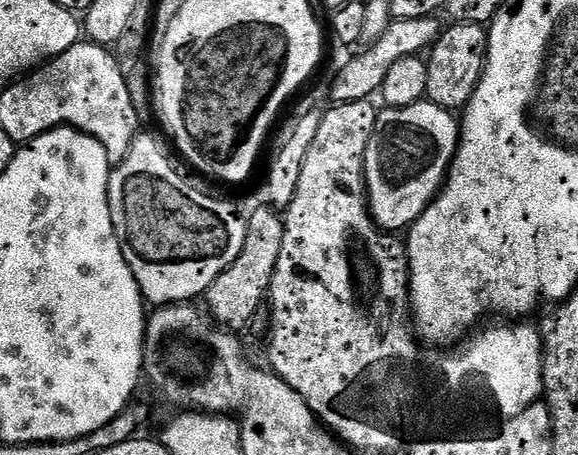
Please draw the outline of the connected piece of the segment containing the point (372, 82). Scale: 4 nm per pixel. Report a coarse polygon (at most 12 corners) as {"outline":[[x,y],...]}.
{"outline":[[435,16],[392,20],[339,72],[331,100],[374,97],[385,74],[426,53]]}

